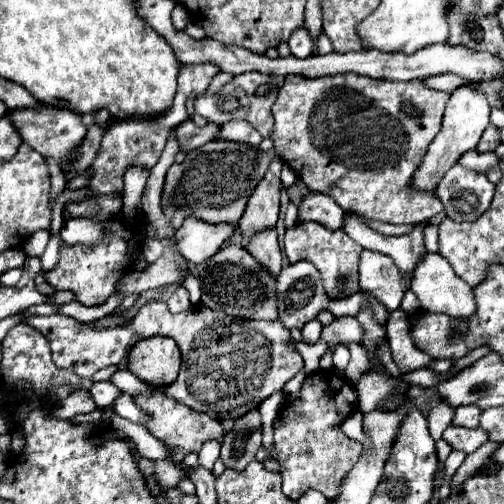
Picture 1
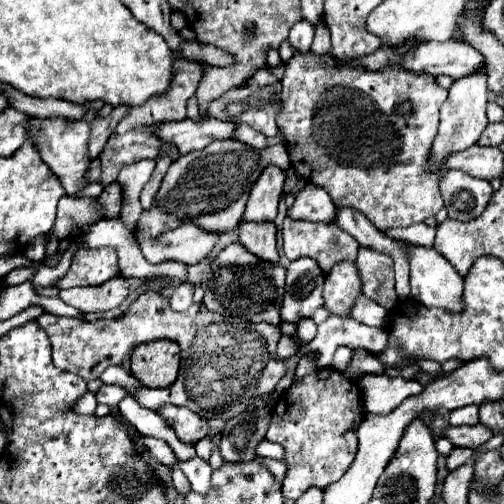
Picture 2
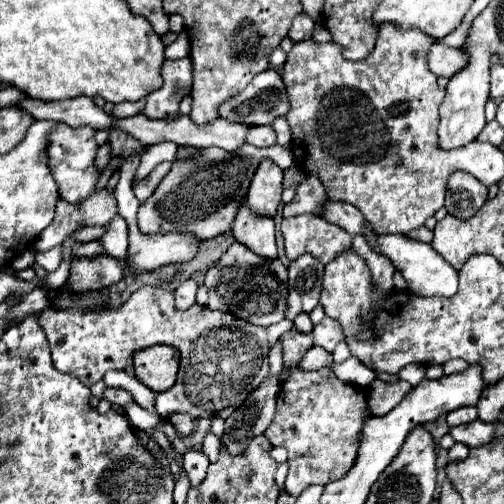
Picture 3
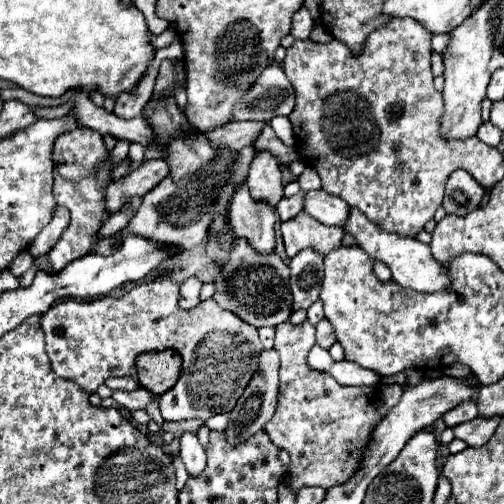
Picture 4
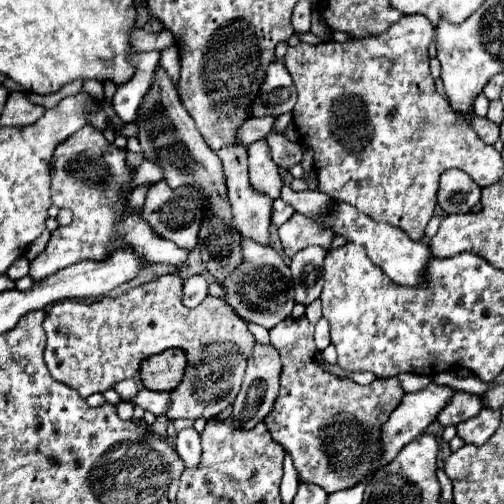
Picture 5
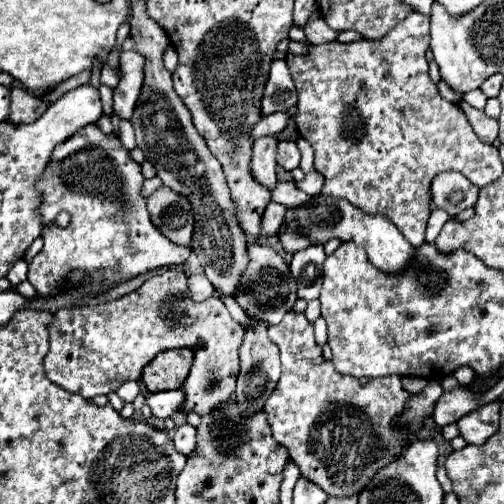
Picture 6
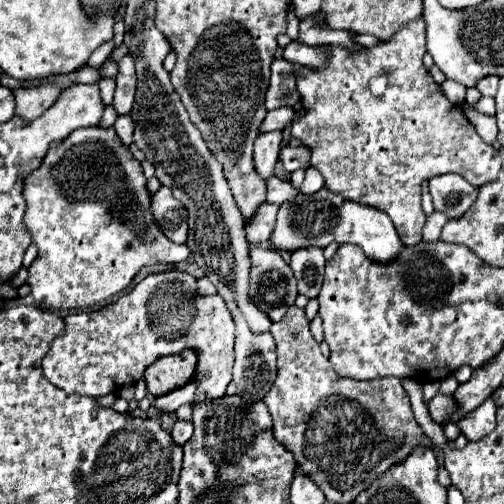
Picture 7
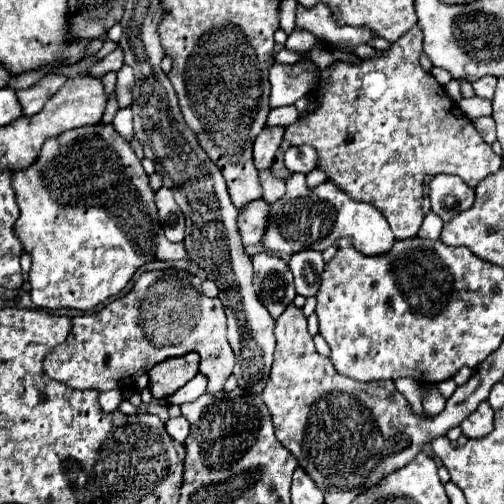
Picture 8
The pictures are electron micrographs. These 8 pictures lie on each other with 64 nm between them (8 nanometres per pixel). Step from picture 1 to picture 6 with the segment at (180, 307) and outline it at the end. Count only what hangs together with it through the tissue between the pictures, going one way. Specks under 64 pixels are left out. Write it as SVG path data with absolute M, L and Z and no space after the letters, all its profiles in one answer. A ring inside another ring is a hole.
M190 276L188 290L190 290L190 296L192 296L196 302L202 302L202 300L206 300L208 296L214 294L214 286L210 284L210 280L208 280L206 276Z

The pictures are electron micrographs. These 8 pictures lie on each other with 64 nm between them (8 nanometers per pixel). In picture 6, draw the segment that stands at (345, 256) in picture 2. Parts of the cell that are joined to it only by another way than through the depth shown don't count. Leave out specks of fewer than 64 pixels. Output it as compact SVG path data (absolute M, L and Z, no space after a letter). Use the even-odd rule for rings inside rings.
M290 224L288 228L280 228L278 236L280 236L280 242L288 254L294 254L294 252L310 246L310 240L296 232L296 224Z

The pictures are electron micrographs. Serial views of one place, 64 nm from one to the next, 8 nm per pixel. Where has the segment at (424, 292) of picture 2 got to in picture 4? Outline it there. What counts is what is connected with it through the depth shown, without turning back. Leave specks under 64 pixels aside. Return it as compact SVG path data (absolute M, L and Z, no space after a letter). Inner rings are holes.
M352 208L352 216L348 216L348 228L344 228L346 234L352 234L358 242L358 246L364 248L364 252L372 258L378 260L382 264L386 264L392 272L392 280L398 282L404 288L412 288L418 292L438 292L448 288L450 280L442 268L440 262L434 260L430 246L422 244L416 238L408 238L404 234L398 232L384 232L382 228L378 228L372 220L368 220L360 210Z

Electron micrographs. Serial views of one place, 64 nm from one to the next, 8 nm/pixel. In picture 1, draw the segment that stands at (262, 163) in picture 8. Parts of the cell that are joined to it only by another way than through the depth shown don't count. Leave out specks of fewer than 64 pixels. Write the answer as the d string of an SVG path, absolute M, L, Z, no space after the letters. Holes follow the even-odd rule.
M272 162L266 176L260 180L260 184L254 188L254 192L248 200L248 206L240 218L240 224L238 224L238 228L244 234L242 246L246 246L248 238L254 232L276 226L280 188L282 188L280 168L282 168L282 162Z

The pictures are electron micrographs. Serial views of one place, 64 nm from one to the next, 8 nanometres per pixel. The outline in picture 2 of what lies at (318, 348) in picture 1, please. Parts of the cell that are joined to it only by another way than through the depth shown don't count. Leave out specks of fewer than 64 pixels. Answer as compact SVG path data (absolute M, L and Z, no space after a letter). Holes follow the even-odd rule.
M282 336L282 338L280 338L280 346L278 346L276 356L280 356L280 360L284 360L284 358L288 358L288 356L298 353L299 350L300 348L298 346L288 340L288 336Z

